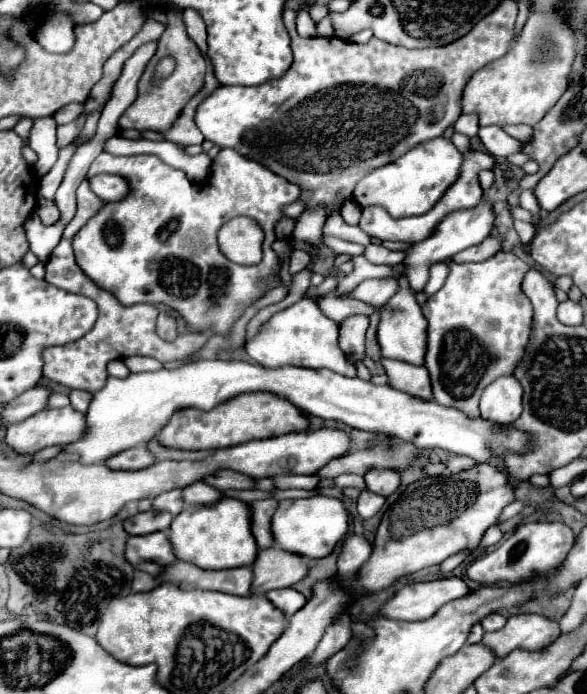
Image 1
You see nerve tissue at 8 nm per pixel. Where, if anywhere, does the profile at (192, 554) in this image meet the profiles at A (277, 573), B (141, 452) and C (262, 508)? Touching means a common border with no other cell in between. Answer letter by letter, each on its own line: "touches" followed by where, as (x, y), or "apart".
A: touches (255, 557)
B: apart
C: touches (250, 527)

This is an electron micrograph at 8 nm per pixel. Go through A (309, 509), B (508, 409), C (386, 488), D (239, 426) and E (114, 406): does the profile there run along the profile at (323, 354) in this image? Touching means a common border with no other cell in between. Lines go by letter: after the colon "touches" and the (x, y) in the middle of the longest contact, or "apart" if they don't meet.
A: apart
B: apart
C: apart
D: apart
E: touches (302, 366)

